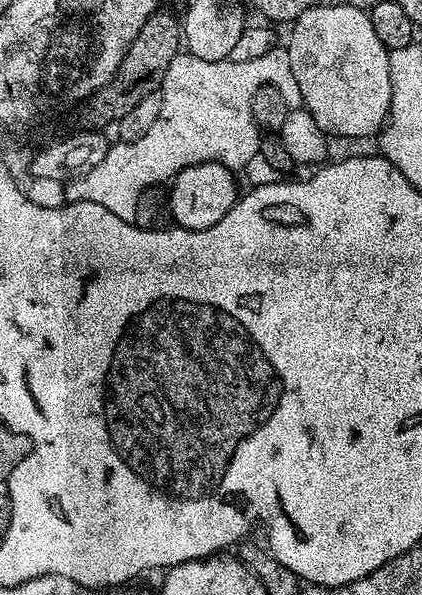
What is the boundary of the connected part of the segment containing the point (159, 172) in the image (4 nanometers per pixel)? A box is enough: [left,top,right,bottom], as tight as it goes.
[65,46,296,221]

